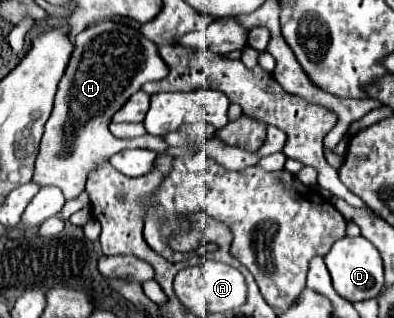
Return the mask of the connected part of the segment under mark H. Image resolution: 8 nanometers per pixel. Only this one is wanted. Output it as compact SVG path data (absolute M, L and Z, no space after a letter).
M102 21L78 33L74 37L70 63L58 83L52 115L46 121L32 181L40 187L60 187L66 199L76 199L84 191L88 175L112 155L124 149L152 149L164 153L170 145L162 137L142 135L136 139L118 139L110 133L108 125L112 115L132 93L140 91L144 83L160 81L166 75L168 67L160 59L156 45L122 21Z

